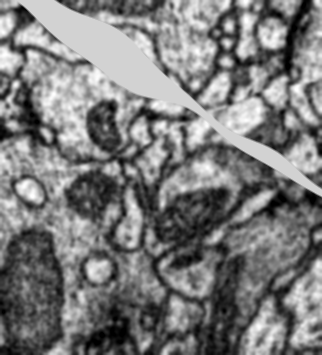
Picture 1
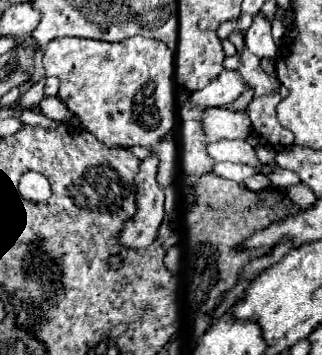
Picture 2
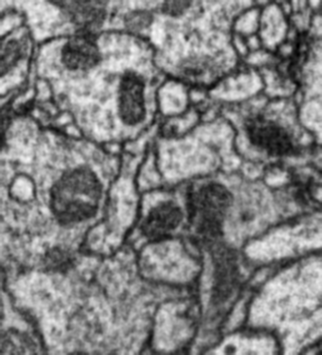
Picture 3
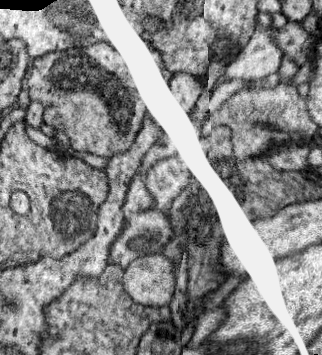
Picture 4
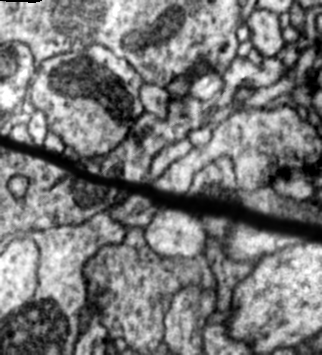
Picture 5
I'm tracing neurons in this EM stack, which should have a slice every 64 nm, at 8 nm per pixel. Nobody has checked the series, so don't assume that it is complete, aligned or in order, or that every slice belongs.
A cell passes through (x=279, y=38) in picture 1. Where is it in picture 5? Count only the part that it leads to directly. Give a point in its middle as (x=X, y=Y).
(x=267, y=37)

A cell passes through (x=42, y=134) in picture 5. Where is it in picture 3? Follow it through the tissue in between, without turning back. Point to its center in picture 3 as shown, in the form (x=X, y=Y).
(x=44, y=94)

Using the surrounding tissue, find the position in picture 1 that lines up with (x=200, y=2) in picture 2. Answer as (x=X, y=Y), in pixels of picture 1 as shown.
(x=199, y=0)

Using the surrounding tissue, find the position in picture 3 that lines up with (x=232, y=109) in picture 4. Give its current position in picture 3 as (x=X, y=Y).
(x=225, y=123)

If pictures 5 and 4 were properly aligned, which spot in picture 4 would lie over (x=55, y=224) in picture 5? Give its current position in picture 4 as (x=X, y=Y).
(x=35, y=258)

